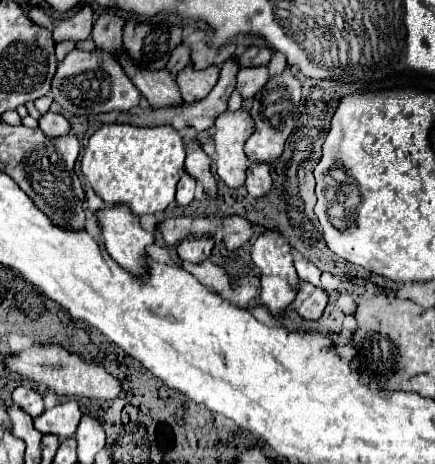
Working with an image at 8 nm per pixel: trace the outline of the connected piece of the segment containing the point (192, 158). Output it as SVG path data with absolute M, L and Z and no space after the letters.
M186 142L186 150L188 150L188 158L186 158L186 170L190 176L196 178L196 182L200 186L204 186L204 192L206 194L216 194L216 178L210 170L210 158L204 154L202 146L196 142L198 148L194 148L192 144Z

